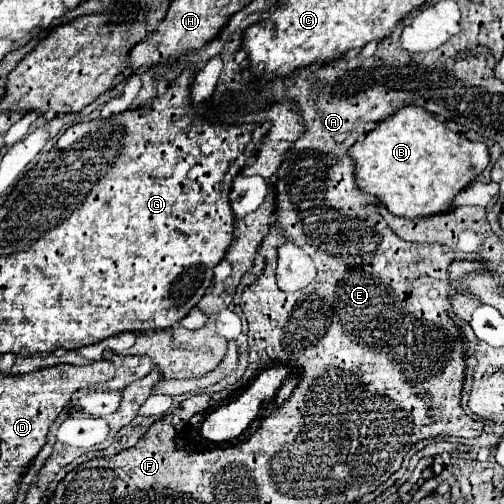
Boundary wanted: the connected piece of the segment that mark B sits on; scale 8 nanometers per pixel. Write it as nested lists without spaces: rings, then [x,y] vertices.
[[[408,105],[380,121],[362,141],[356,141],[348,155],[356,165],[356,185],[376,197],[392,215],[414,219],[444,211],[448,203],[466,189],[486,167],[488,147],[468,141],[450,131],[424,107]]]

